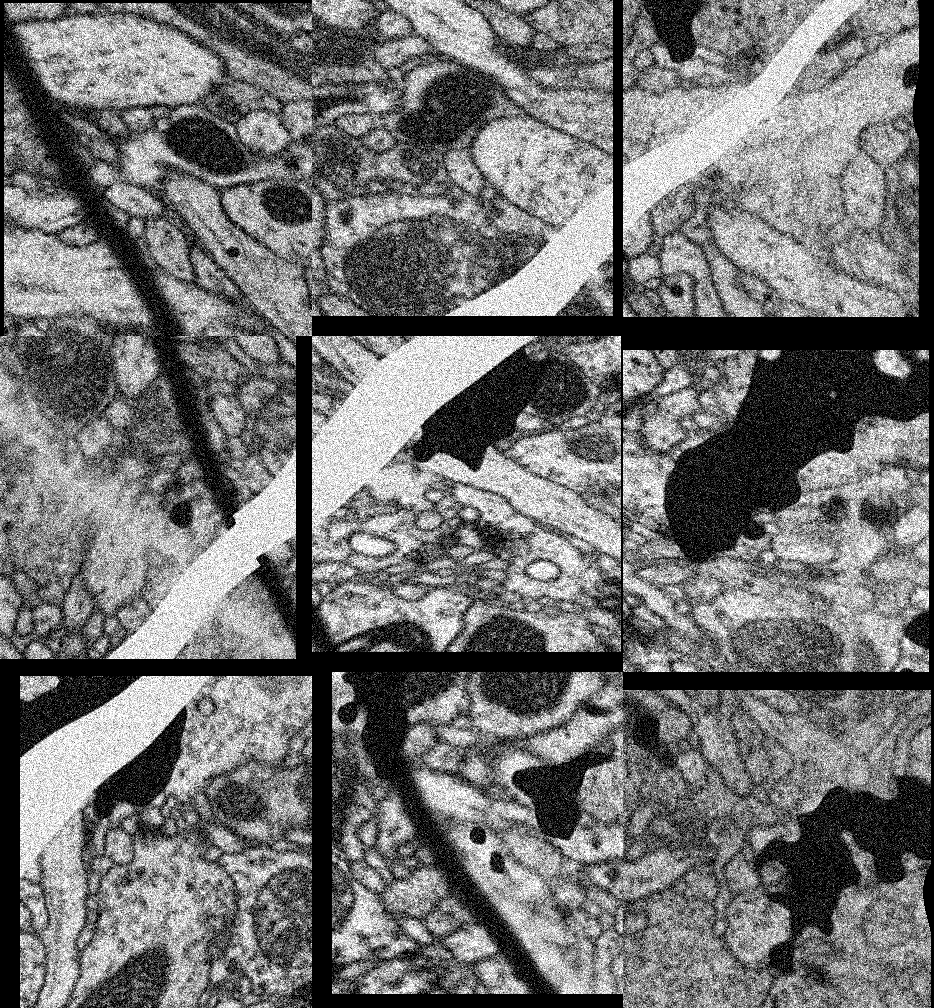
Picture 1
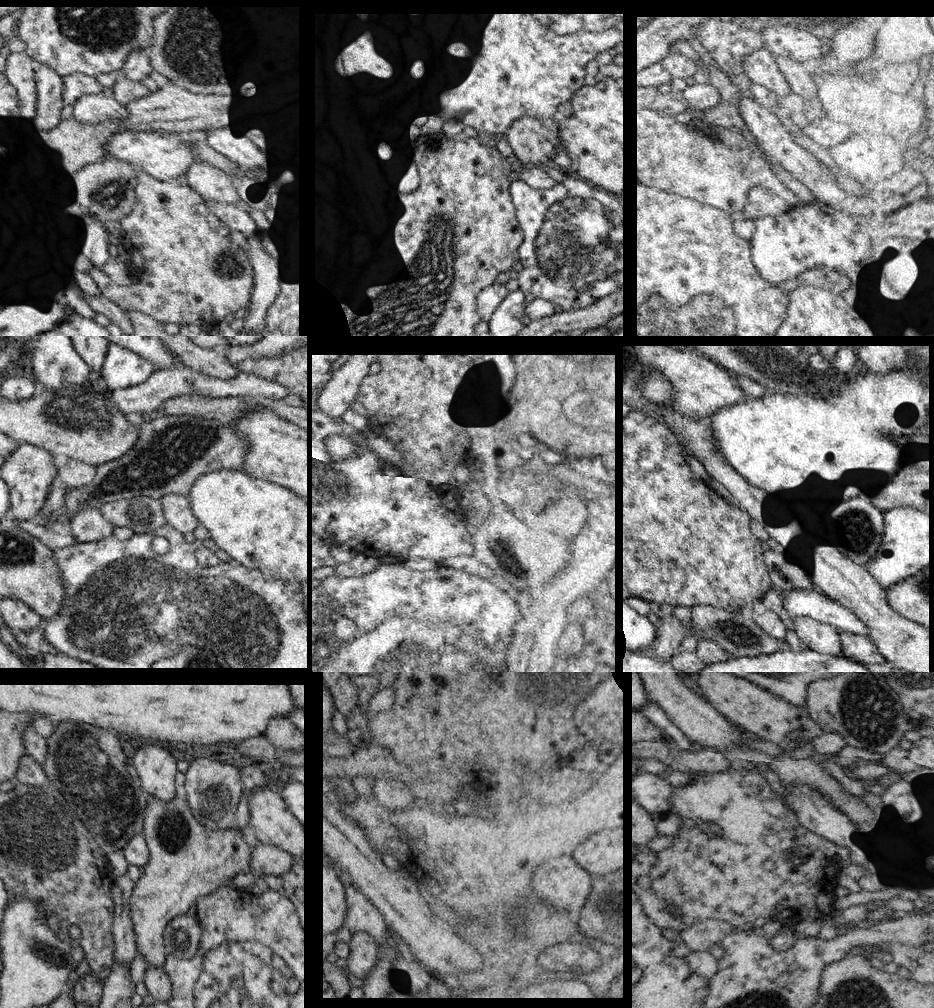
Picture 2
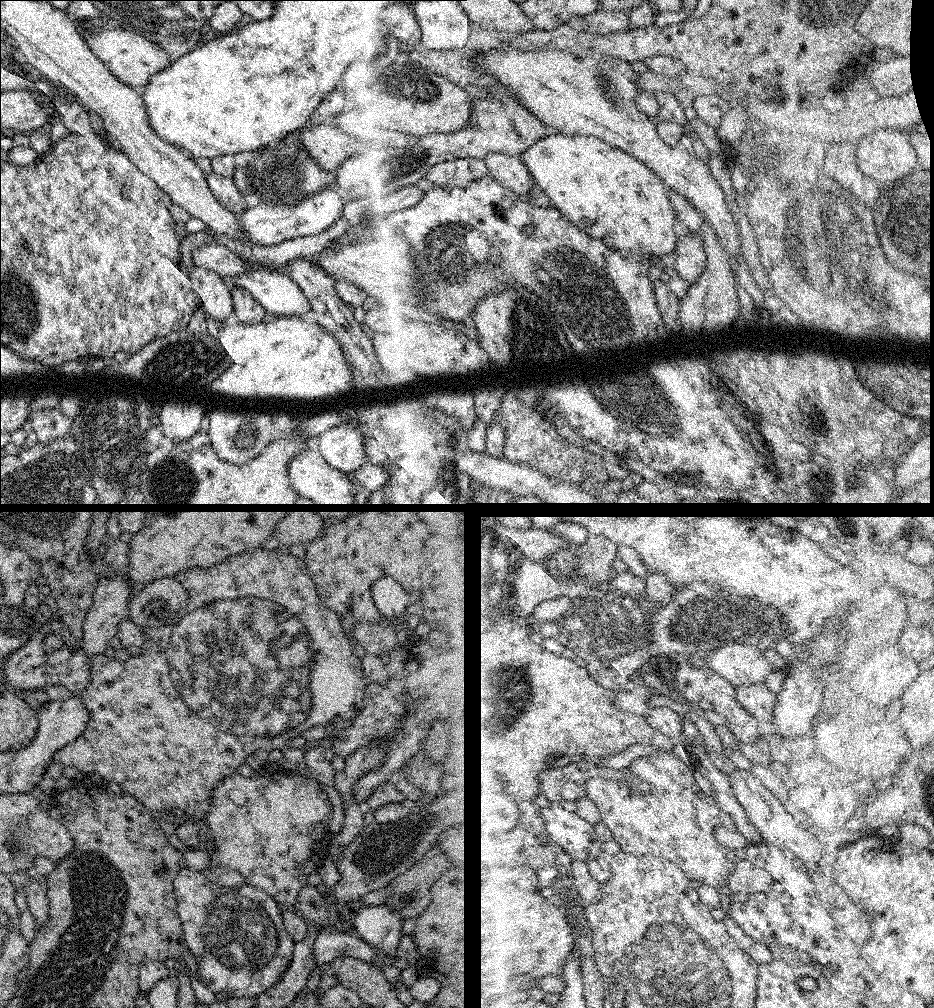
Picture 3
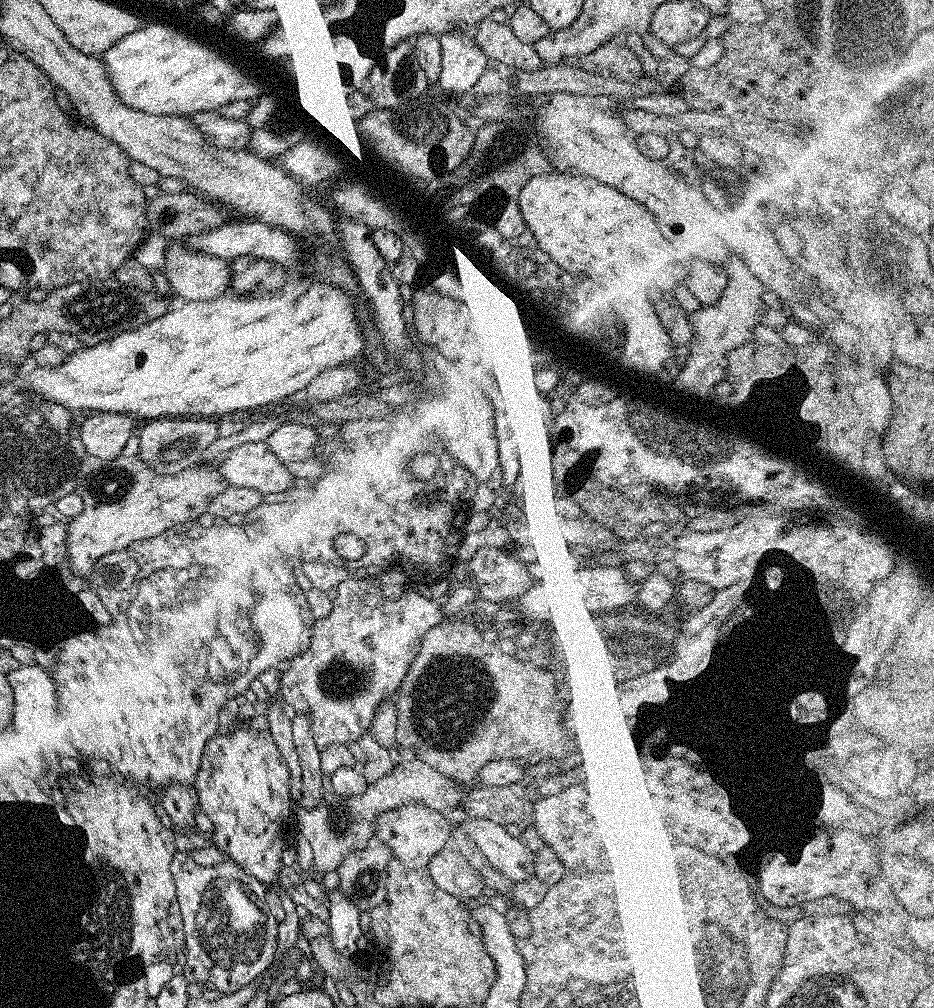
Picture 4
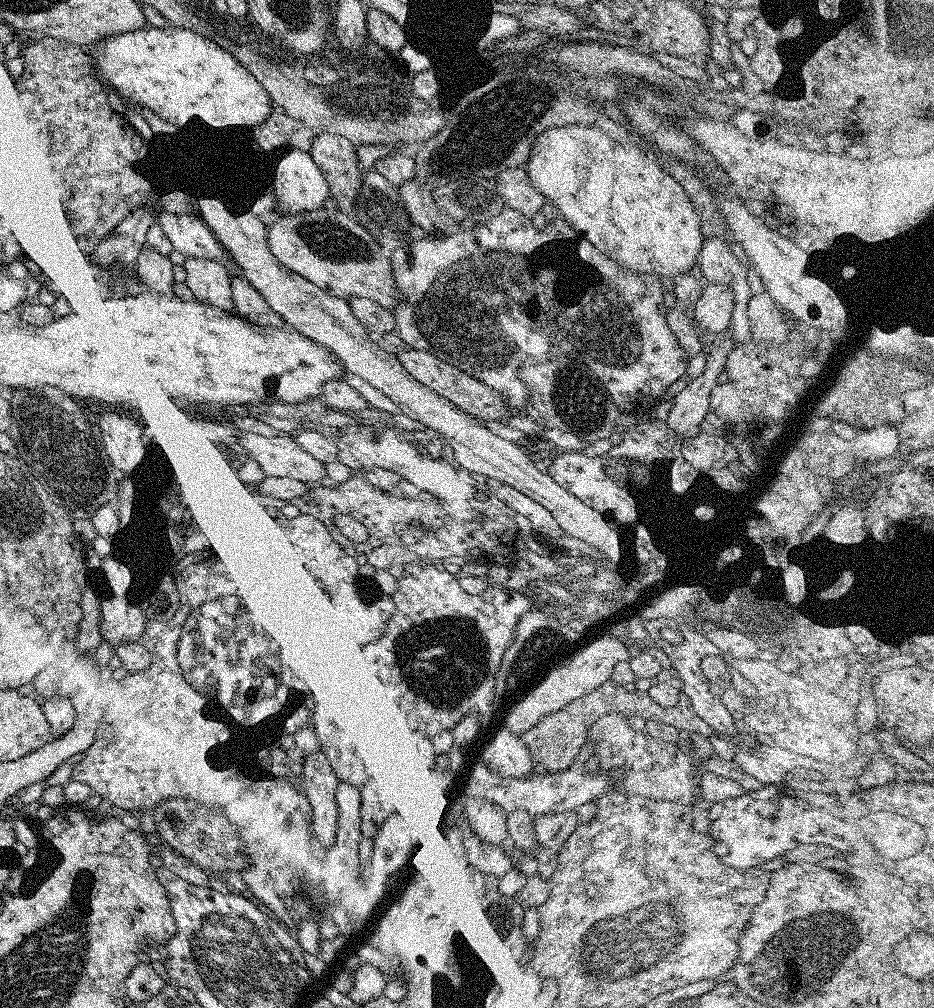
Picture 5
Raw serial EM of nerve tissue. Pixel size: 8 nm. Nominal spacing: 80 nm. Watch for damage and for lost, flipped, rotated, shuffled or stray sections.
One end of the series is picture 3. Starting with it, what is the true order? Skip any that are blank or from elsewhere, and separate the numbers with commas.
3, 4, 2, 5, 1

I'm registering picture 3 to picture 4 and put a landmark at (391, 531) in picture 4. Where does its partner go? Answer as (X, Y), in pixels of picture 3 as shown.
(425, 577)

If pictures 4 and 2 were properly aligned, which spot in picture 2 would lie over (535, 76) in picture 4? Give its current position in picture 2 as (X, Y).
(215, 380)

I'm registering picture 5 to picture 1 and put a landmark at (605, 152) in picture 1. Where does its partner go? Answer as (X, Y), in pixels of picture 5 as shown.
(675, 179)

